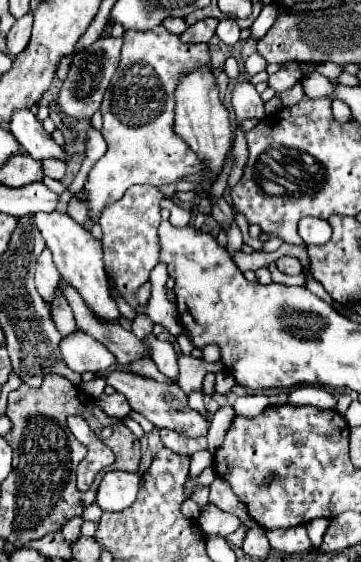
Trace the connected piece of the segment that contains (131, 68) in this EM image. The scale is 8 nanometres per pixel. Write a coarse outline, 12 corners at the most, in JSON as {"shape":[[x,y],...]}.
{"shape":[[125,30],[101,102],[91,228],[133,184],[201,172],[173,132],[179,76],[207,44]]}

